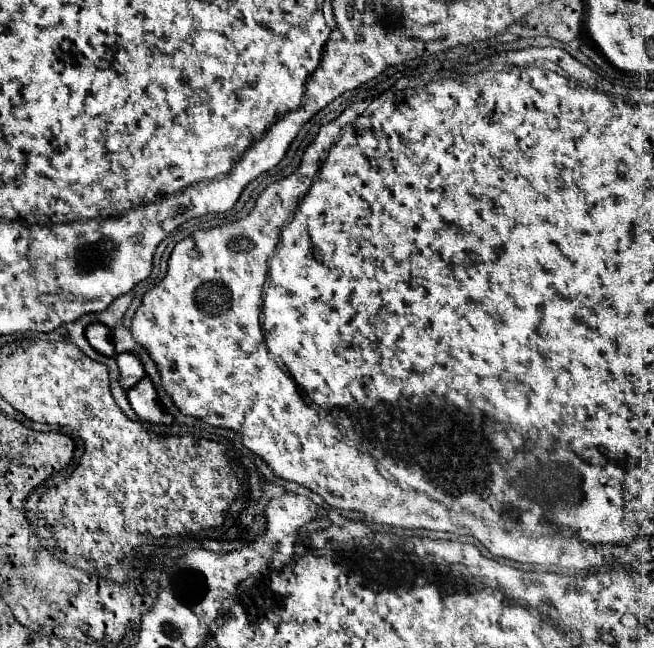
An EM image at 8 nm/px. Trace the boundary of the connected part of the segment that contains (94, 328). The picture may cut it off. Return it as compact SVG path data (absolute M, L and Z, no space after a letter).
M93 323L89 329L87 329L87 341L89 341L89 345L97 351L97 353L101 353L101 355L111 355L111 357L115 357L115 347L111 345L111 331L105 327L105 325L101 325L101 323Z

